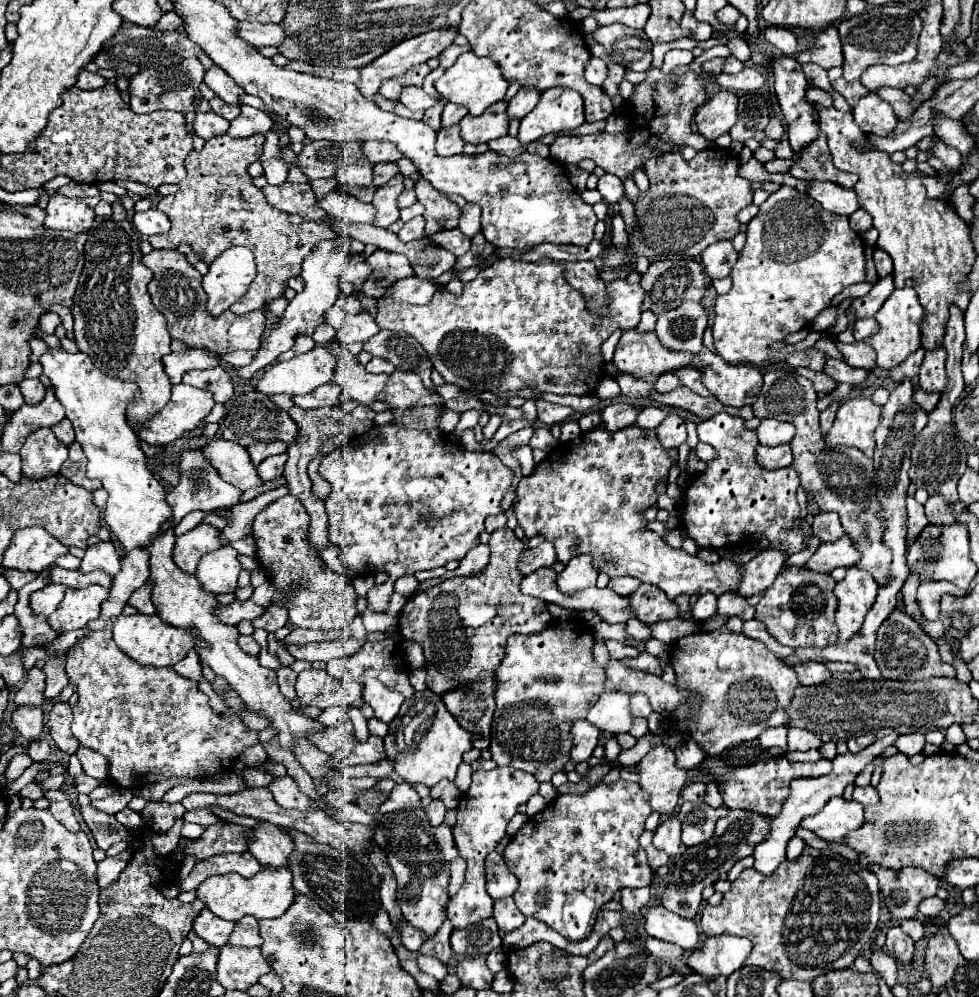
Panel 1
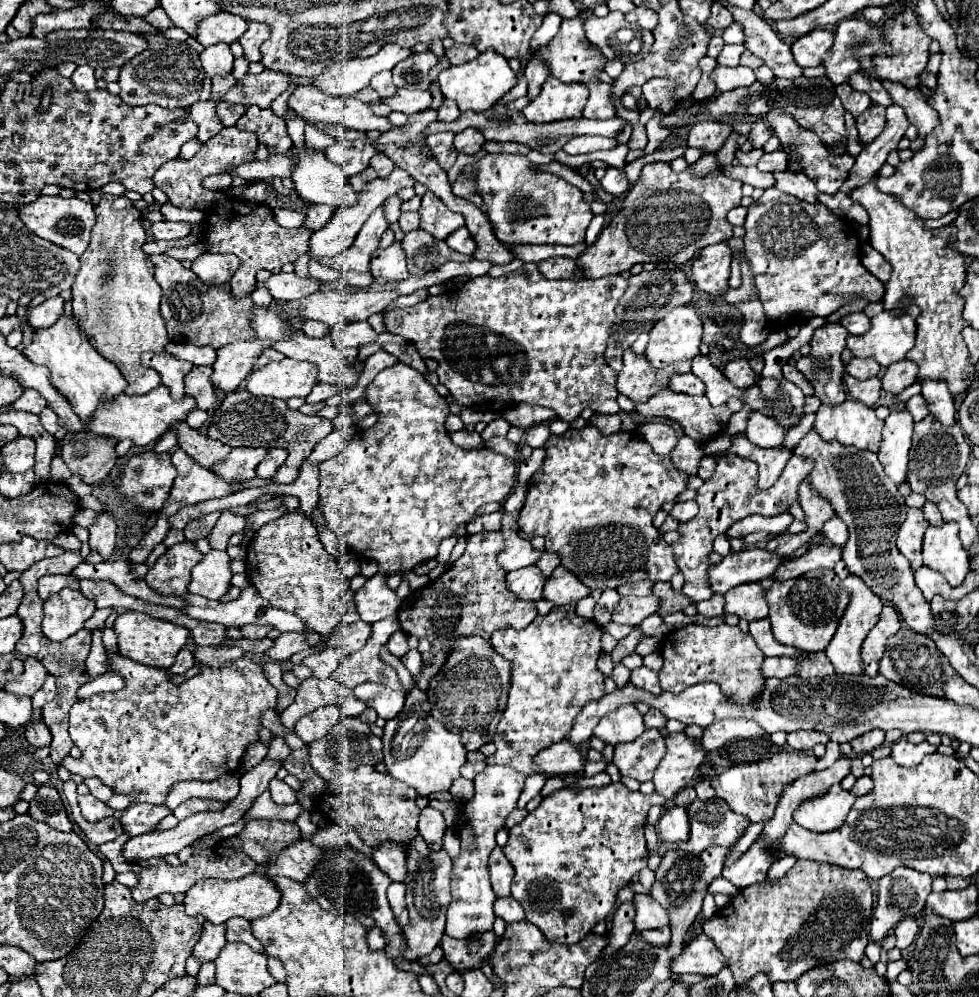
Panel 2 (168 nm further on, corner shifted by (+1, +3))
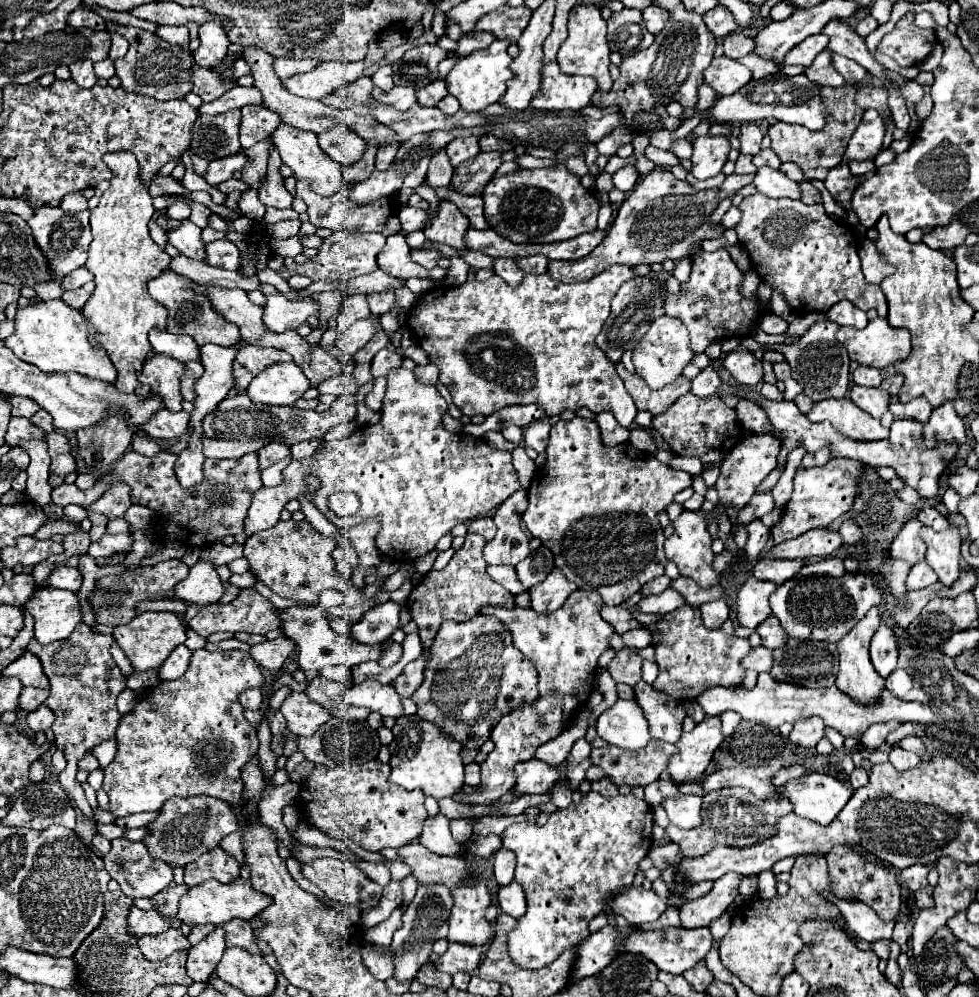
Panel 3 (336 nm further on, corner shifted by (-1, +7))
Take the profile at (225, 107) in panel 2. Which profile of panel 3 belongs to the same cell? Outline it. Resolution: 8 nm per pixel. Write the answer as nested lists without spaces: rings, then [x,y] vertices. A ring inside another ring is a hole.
[[[231,109],[221,115],[199,115],[193,129],[191,149],[205,161],[237,153],[241,149],[239,121],[241,109]]]

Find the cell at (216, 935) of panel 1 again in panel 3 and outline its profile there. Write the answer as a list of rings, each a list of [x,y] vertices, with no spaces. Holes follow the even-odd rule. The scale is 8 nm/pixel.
[[[217,927],[211,931],[201,943],[189,949],[187,957],[187,973],[193,981],[207,981],[211,973],[215,971],[217,963],[221,961],[221,955],[225,951],[225,937],[223,927]]]

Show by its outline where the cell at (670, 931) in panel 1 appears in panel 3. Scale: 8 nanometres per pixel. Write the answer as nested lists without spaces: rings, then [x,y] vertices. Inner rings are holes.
[[[627,887],[611,901],[611,911],[623,915],[629,925],[635,927],[657,921],[665,909],[665,901],[661,901],[651,889],[643,887]]]

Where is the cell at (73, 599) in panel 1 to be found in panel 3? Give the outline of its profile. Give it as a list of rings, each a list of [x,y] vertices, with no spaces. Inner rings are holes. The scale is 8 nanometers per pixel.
[[[43,587],[25,605],[35,619],[35,639],[43,645],[67,639],[83,621],[81,603],[73,591]]]

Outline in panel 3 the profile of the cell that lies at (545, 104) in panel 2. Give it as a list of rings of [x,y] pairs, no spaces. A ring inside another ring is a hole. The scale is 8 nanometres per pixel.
[[[553,61],[541,69],[541,89],[533,97],[533,109],[553,109],[553,111],[581,111],[591,103],[597,91],[597,81],[583,75],[563,75],[559,65]]]

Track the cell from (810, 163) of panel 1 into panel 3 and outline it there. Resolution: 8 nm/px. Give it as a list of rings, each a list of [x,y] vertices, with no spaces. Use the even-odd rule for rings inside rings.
[[[841,163],[841,165],[837,165],[835,169],[829,169],[829,173],[827,173],[827,177],[825,177],[825,187],[827,187],[827,191],[845,207],[845,209],[849,209],[851,207],[851,197],[853,197],[853,189],[855,189],[855,179],[853,179],[853,175],[851,175],[851,171],[849,171],[849,165],[845,165],[845,163]]]

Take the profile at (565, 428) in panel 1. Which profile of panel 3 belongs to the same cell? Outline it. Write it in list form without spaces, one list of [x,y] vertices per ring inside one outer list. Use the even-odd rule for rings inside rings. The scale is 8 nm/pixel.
[[[613,265],[611,269],[581,283],[561,283],[545,273],[527,275],[517,287],[507,285],[497,275],[487,281],[465,281],[459,287],[441,285],[423,293],[415,301],[413,309],[409,311],[407,325],[415,333],[417,343],[431,357],[431,363],[439,367],[439,379],[463,415],[491,415],[507,405],[537,403],[549,417],[559,415],[565,409],[577,411],[581,407],[589,407],[593,413],[609,411],[623,427],[631,427],[637,407],[631,395],[625,391],[615,365],[595,345],[595,337],[611,313],[611,299],[623,281],[633,275],[635,273],[627,265]],[[485,333],[507,335],[509,343],[513,343],[507,355],[477,355],[475,347],[469,347],[471,337],[481,337]]]

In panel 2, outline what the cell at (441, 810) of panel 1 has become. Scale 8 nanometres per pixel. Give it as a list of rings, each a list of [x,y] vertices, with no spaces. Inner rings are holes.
[[[425,807],[421,811],[419,817],[419,835],[425,839],[425,843],[429,845],[429,849],[443,849],[443,833],[445,833],[447,825],[443,815],[433,809],[433,807]]]

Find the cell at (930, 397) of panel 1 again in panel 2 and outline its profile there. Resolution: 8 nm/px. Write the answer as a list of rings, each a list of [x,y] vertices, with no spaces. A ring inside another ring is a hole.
[[[923,395],[911,397],[911,399],[905,403],[905,409],[913,415],[915,421],[921,421],[921,419],[925,419],[925,417],[929,415],[929,409],[927,409],[927,403],[925,403]]]

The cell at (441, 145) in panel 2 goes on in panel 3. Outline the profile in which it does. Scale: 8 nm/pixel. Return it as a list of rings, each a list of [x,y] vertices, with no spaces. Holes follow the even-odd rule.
[[[439,149],[429,163],[429,171],[427,171],[427,179],[425,183],[435,187],[447,187],[451,181],[451,173],[453,173],[453,165],[445,153],[445,149]]]

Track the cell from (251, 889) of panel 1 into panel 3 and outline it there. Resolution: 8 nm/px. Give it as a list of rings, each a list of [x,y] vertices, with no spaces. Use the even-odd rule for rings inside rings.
[[[237,877],[229,883],[219,883],[215,879],[209,879],[201,885],[195,885],[191,887],[181,899],[179,899],[179,911],[177,911],[177,917],[187,923],[187,925],[223,925],[227,923],[229,919],[253,919],[259,911],[263,911],[267,905],[271,905],[271,899],[269,895],[263,895],[261,891],[253,889],[253,885],[249,883],[249,879],[243,879],[243,877]]]

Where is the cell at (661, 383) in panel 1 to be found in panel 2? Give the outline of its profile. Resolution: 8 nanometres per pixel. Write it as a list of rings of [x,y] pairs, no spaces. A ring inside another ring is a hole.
[[[685,373],[685,375],[675,375],[669,383],[669,387],[675,393],[689,393],[689,395],[703,395],[705,393],[705,385],[701,379],[697,379],[693,373]]]

